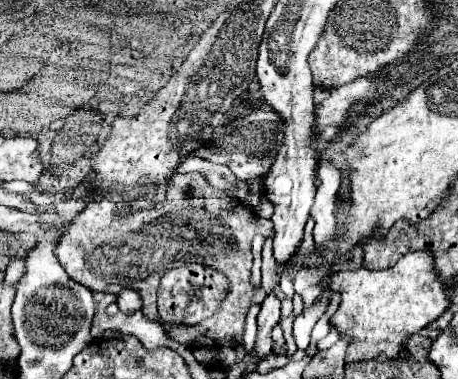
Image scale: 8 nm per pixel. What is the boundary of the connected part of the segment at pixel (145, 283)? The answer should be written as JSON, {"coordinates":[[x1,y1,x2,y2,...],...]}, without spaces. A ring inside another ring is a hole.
{"coordinates":[[176,173,168,183,166,201,150,211,138,211,134,217,116,215,116,205,112,201,90,203,60,231,56,257,74,281,92,291,120,293,120,289,126,287,140,289,144,301,142,313,148,319,160,321,154,297,158,297,158,285,164,273,176,267,176,259,184,261,184,255,196,251,194,255,208,265,208,255,220,255,214,257,216,263,212,265,224,271,232,283,232,291,224,299,222,307,198,325,168,325,168,335,190,349,220,349,242,345,248,307,254,303,260,305,266,297,264,289,254,287,250,281,254,263,250,243,256,235,272,239,276,235,274,223,258,217,252,209,244,207,242,201,226,199,226,193,210,187,200,173],[152,249,166,249,162,251,162,259,158,257,158,267,154,267]]}

